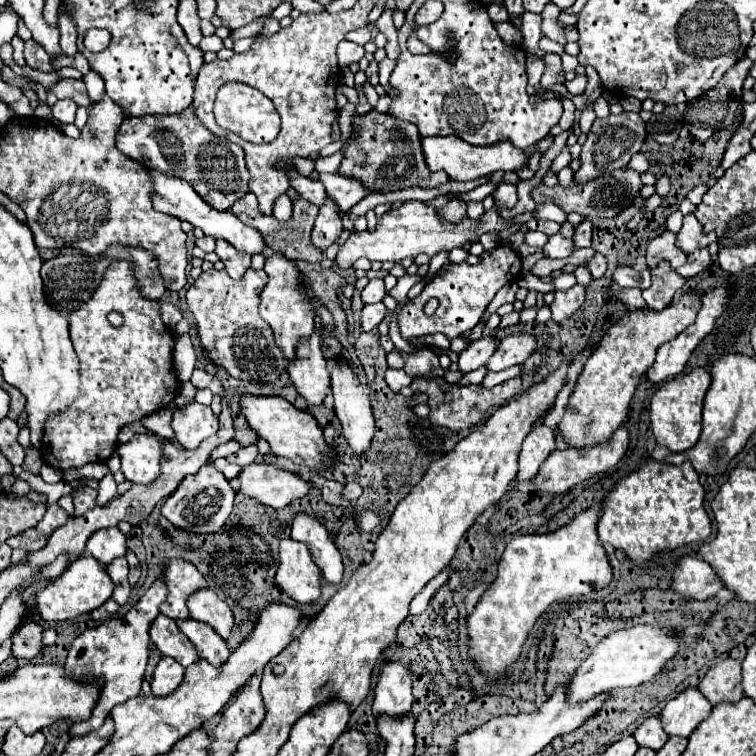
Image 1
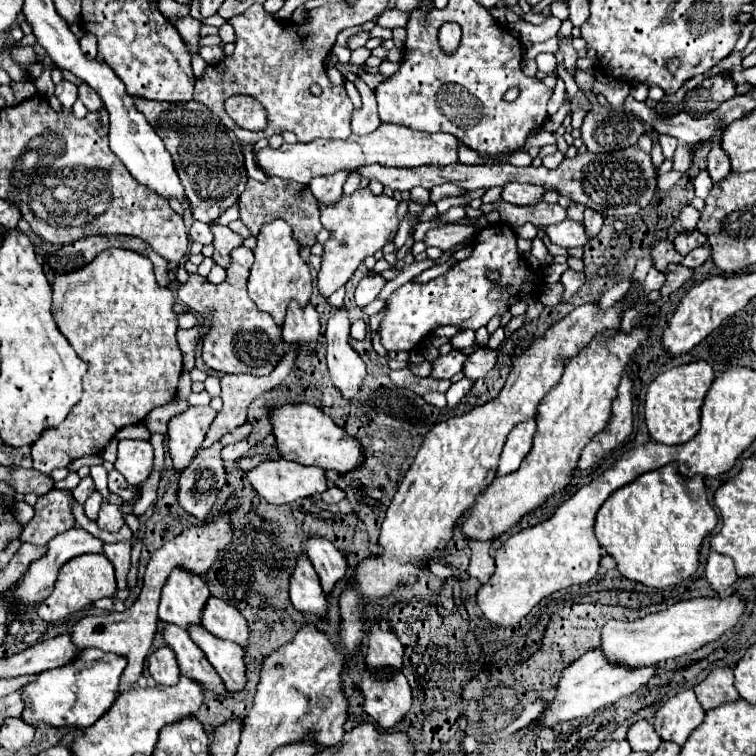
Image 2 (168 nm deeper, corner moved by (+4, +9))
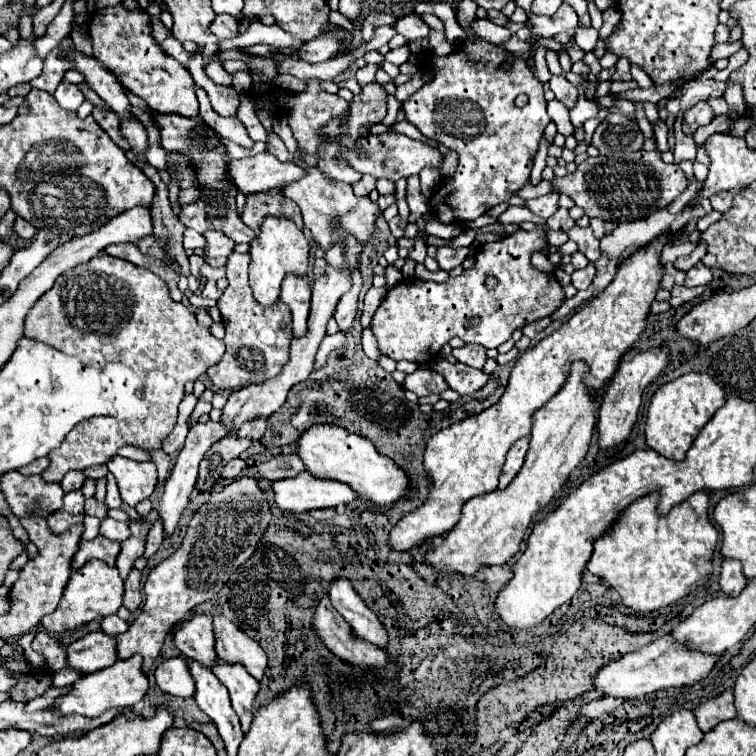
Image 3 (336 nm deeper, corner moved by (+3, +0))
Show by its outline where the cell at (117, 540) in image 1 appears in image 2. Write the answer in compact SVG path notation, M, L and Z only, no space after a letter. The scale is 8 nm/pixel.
M104 502L102 508L100 508L100 516L96 520L96 524L102 528L102 530L108 530L108 532L118 532L124 524L124 512L120 506L116 504L110 504L110 502Z

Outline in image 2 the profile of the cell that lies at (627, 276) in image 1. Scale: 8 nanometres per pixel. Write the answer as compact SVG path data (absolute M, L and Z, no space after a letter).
M650 268L648 276L646 276L646 280L644 280L644 290L646 290L646 292L660 290L662 284L664 284L664 280L666 280L666 276L664 276L662 272L658 272L656 268Z

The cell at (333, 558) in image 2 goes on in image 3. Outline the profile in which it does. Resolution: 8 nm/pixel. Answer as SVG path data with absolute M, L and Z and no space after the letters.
M339 577L337 581L329 583L329 597L333 607L341 613L341 617L349 623L351 633L357 639L363 639L367 643L373 643L381 647L383 651L387 649L387 629L379 621L379 617L365 605L361 595L353 589L353 583L345 577Z

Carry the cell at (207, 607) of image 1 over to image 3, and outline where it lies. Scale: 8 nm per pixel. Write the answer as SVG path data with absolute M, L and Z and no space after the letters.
M213 617L213 629L217 655L229 663L243 663L255 679L261 679L267 667L267 655L261 645L257 645L257 641L237 629L237 625L233 625L233 621L229 621L227 617Z

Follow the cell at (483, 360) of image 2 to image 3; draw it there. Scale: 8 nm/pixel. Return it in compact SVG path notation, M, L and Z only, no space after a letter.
M437 357L431 363L431 369L441 373L449 383L449 387L455 389L459 395L473 395L489 381L489 375L483 369L475 369L465 363L451 365L447 359L441 359L441 357Z

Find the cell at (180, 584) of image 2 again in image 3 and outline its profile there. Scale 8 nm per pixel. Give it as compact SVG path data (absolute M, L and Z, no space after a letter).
M191 613L189 621L181 621L173 631L175 647L189 659L211 667L217 659L215 655L215 637L211 615L205 613Z

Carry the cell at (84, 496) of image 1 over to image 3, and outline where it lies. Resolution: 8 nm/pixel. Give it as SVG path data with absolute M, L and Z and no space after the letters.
M89 497L89 499L85 499L85 513L103 519L107 515L107 505L101 503L101 501L97 501L95 497Z

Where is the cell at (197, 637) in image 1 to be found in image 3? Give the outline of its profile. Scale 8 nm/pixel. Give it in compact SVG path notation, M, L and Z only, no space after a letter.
M221 659L213 663L213 673L229 689L233 709L241 719L243 731L247 733L249 725L253 721L251 705L253 705L253 699L259 691L257 679L249 677L249 673L245 673L243 665L229 665L229 661L221 661Z

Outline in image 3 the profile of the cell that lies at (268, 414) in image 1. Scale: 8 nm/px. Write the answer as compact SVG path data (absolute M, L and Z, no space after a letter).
M313 425L297 439L297 455L305 463L305 469L321 479L337 479L347 483L359 497L379 505L399 501L409 493L407 475L385 455L379 455L371 441L337 425Z

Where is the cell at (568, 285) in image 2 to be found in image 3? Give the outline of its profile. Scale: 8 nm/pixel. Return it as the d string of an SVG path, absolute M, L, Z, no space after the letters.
M589 263L585 269L577 269L577 271L571 275L571 285L573 285L575 289L587 289L587 287L591 285L593 277L595 277L595 265Z

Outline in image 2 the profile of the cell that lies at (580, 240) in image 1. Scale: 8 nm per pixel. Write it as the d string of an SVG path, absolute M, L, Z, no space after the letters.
M586 208L586 210L584 210L584 222L582 222L582 224L584 224L588 236L594 238L594 236L600 232L602 224L604 224L604 216L602 216L600 212L592 210L592 208Z

